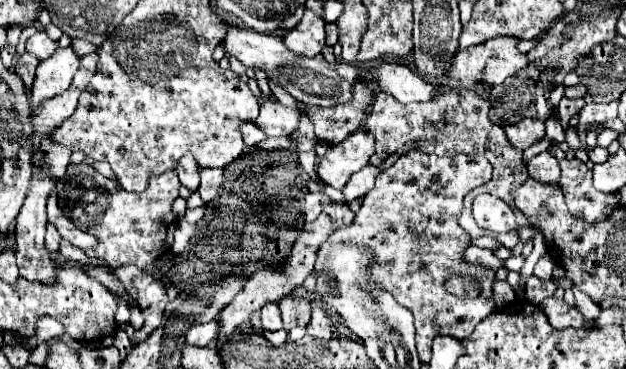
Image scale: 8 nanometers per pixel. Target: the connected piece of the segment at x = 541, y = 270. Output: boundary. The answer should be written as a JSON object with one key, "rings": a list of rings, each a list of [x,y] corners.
{"rings":[[[547,253],[537,262],[533,274],[542,280],[550,280],[556,264],[557,263],[553,260],[551,254]]]}

